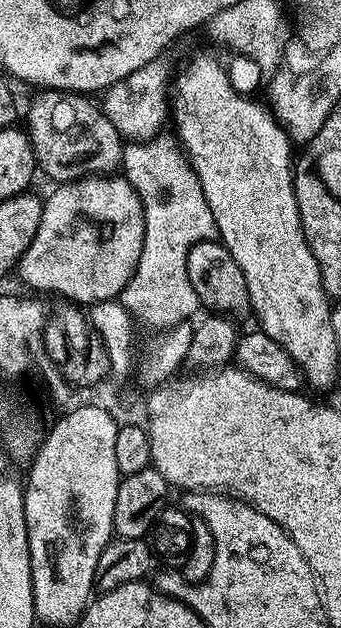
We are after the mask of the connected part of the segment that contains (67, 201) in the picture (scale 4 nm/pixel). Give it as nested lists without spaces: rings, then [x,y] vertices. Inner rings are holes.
[[[94,174],[80,180],[70,180],[57,188],[41,205],[39,230],[29,249],[23,254],[19,273],[37,292],[55,292],[78,306],[92,306],[120,297],[133,277],[143,250],[145,211],[137,192],[117,174]]]

